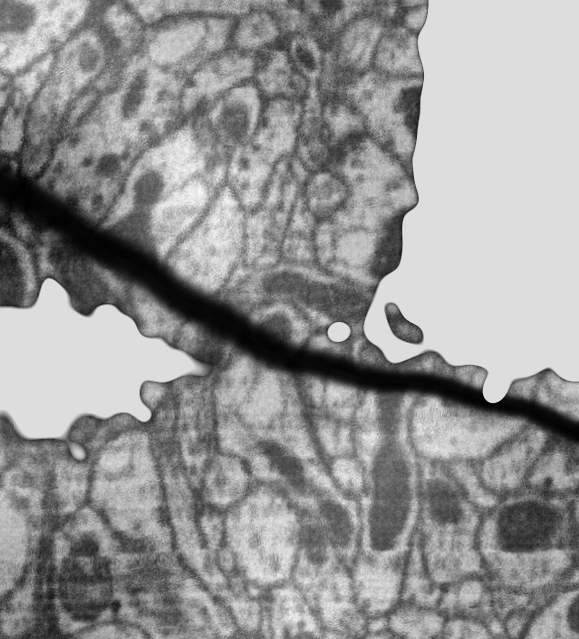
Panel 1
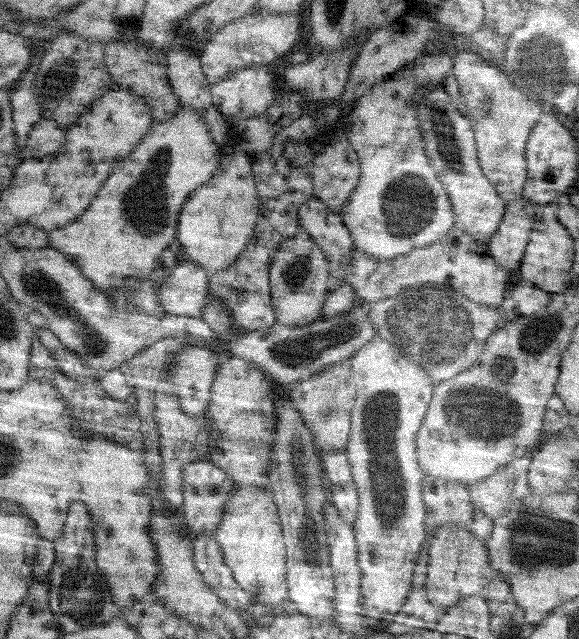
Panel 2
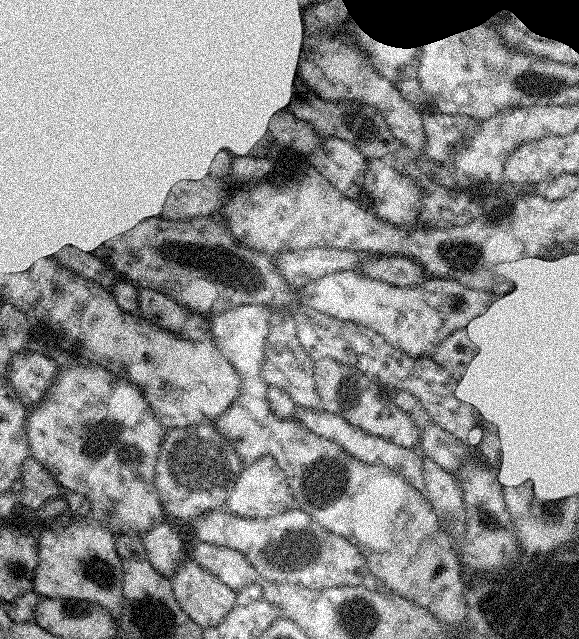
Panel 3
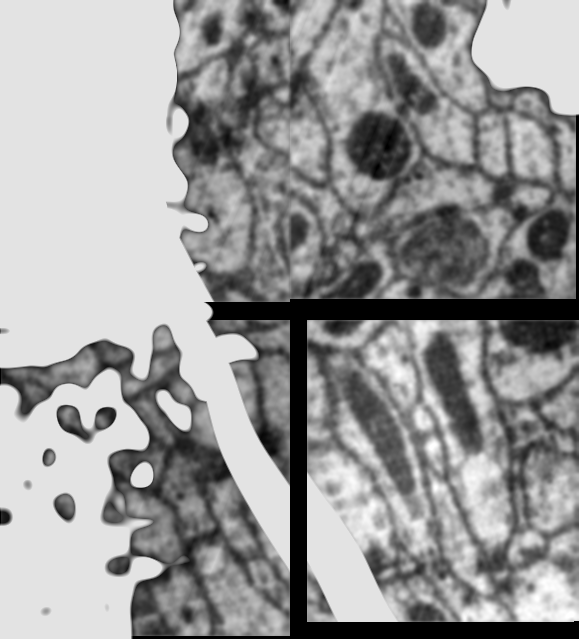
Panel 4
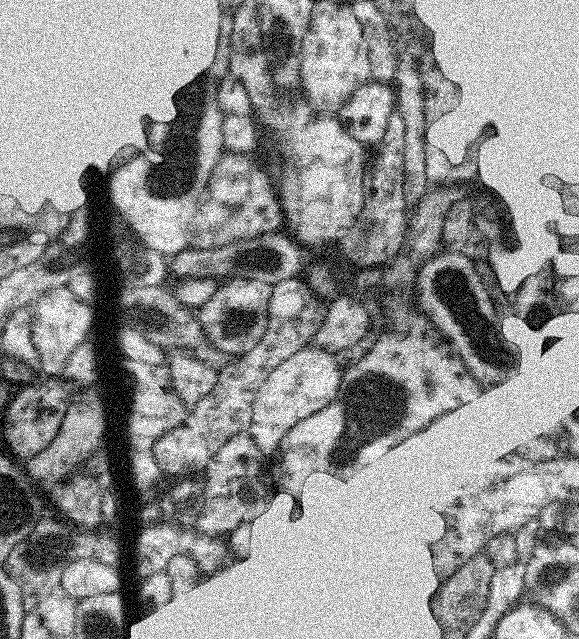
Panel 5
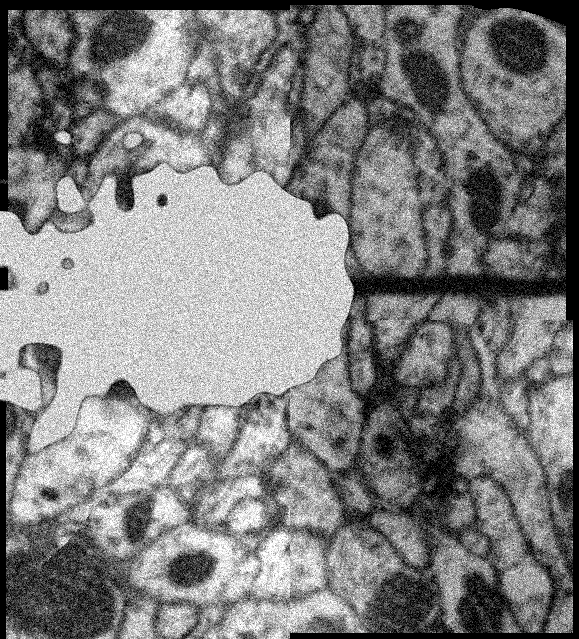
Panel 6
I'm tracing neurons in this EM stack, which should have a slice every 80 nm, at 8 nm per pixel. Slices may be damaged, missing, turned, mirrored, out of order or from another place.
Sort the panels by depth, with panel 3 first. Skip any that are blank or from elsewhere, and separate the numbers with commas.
3, 6, 4, 2, 5, 1

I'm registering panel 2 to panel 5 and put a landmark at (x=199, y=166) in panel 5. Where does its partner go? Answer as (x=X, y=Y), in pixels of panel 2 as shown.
(x=360, y=431)

